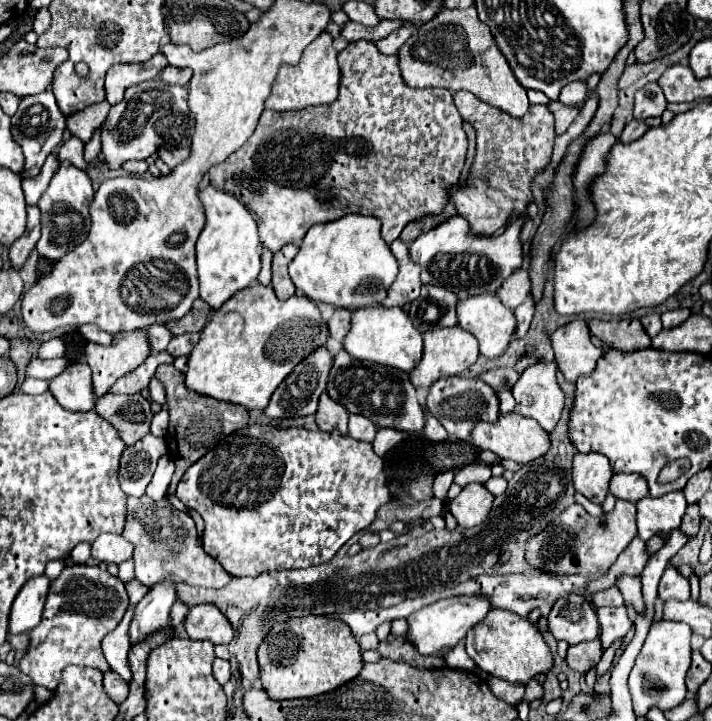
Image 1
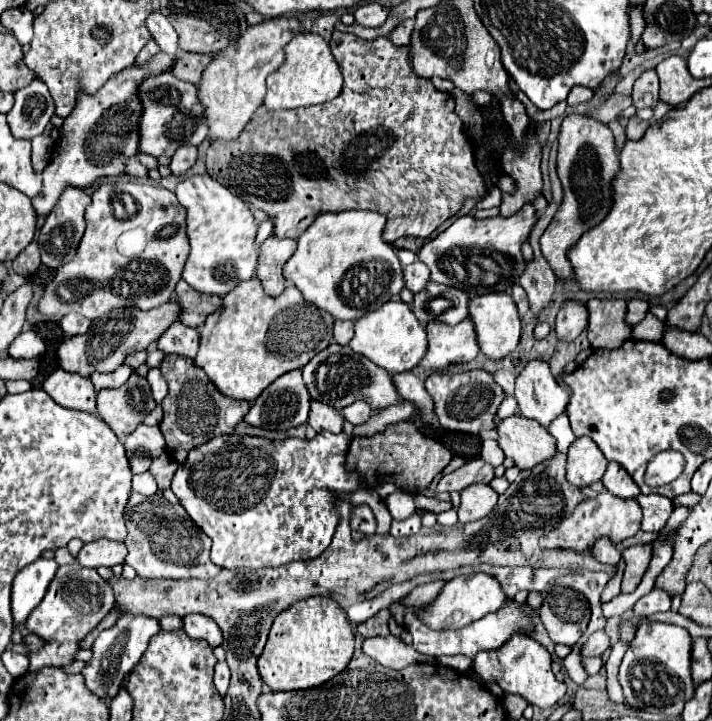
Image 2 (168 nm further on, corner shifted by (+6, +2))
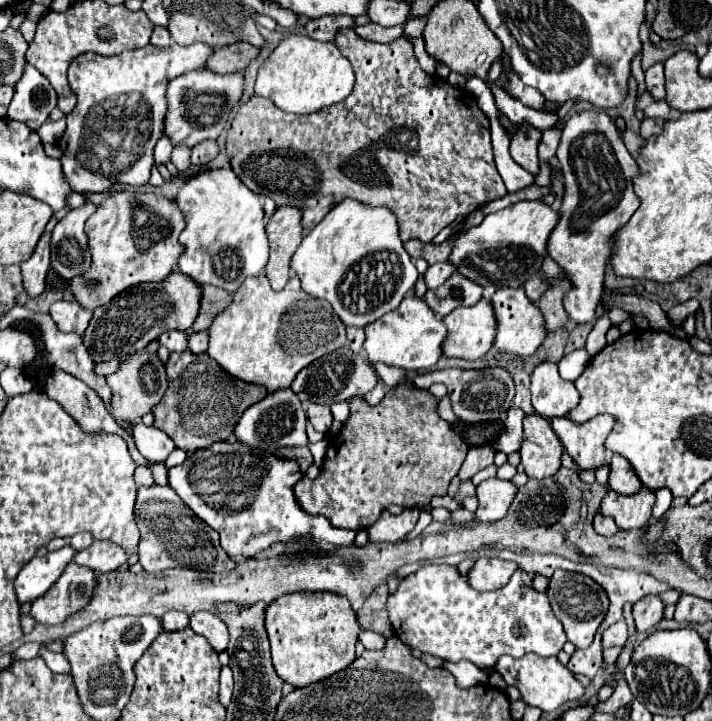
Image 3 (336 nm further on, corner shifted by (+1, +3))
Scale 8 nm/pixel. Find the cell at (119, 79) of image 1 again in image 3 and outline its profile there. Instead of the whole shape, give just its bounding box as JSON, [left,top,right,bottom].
[150,27,172,49]

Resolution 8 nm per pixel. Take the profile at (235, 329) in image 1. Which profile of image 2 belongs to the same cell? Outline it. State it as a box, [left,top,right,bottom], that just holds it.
[195,278,333,402]

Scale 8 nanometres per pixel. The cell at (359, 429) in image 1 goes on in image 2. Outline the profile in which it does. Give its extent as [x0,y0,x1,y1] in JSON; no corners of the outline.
[343,400,371,424]

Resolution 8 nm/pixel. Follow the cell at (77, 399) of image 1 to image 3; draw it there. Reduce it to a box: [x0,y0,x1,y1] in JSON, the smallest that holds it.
[46,371,152,467]

